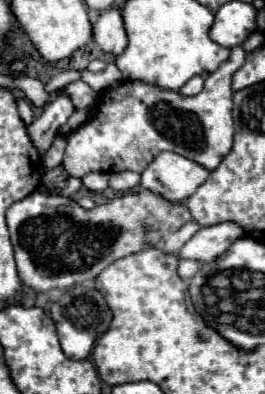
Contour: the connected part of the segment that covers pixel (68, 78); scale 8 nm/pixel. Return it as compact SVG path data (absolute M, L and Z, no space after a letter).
M67 70L57 73L49 82L45 84L47 92L57 92L68 83L80 79L80 72L77 70Z

